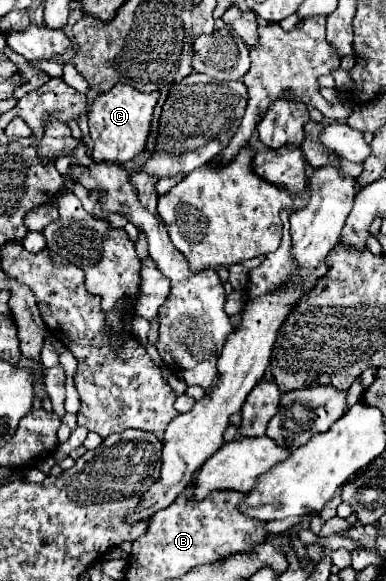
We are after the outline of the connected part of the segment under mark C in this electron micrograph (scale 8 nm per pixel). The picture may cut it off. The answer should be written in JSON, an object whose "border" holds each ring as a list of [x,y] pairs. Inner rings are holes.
{"border":[[[115,84],[109,92],[103,92],[95,98],[89,108],[89,130],[93,140],[93,160],[95,162],[129,162],[133,160],[145,146],[149,134],[149,122],[153,116],[153,108],[159,100],[159,92],[139,92],[129,84]]]}

